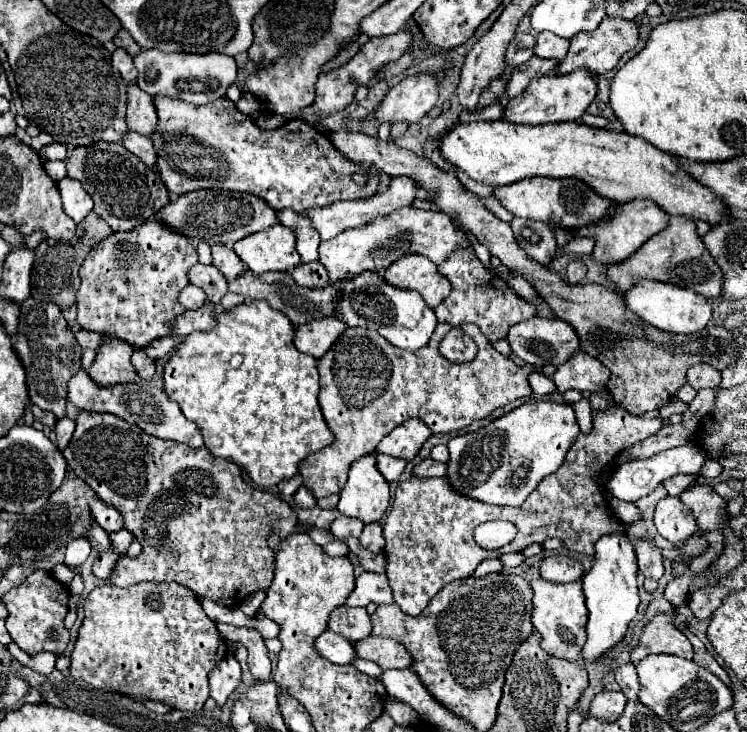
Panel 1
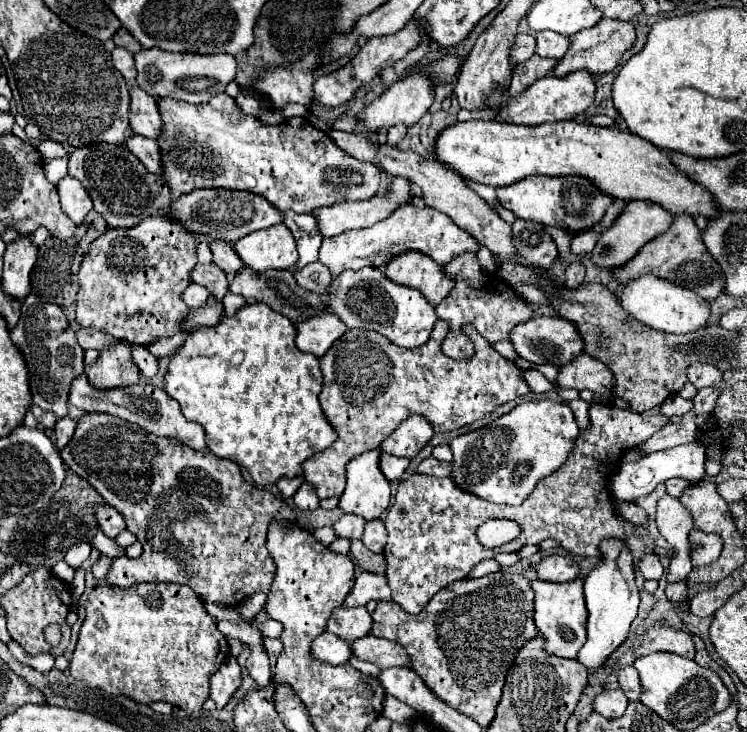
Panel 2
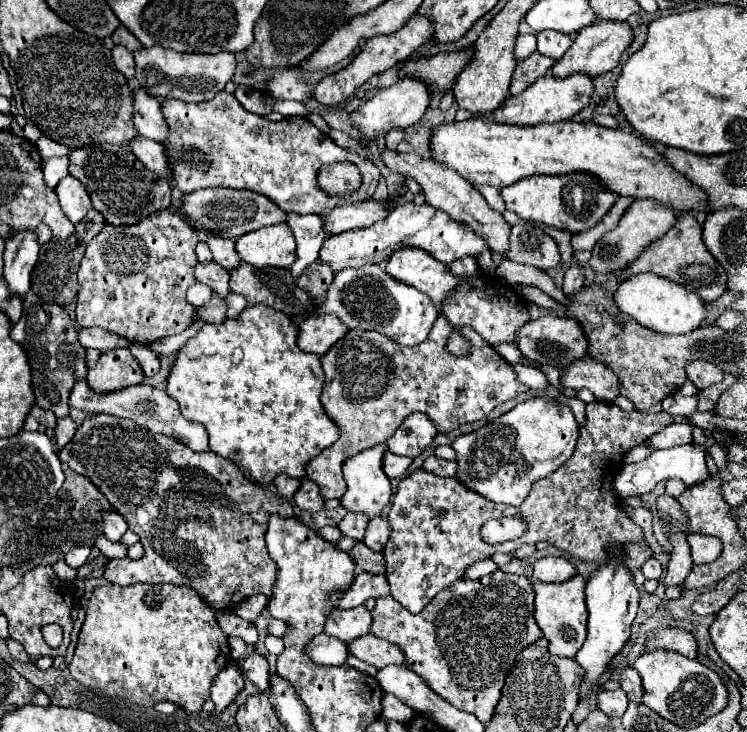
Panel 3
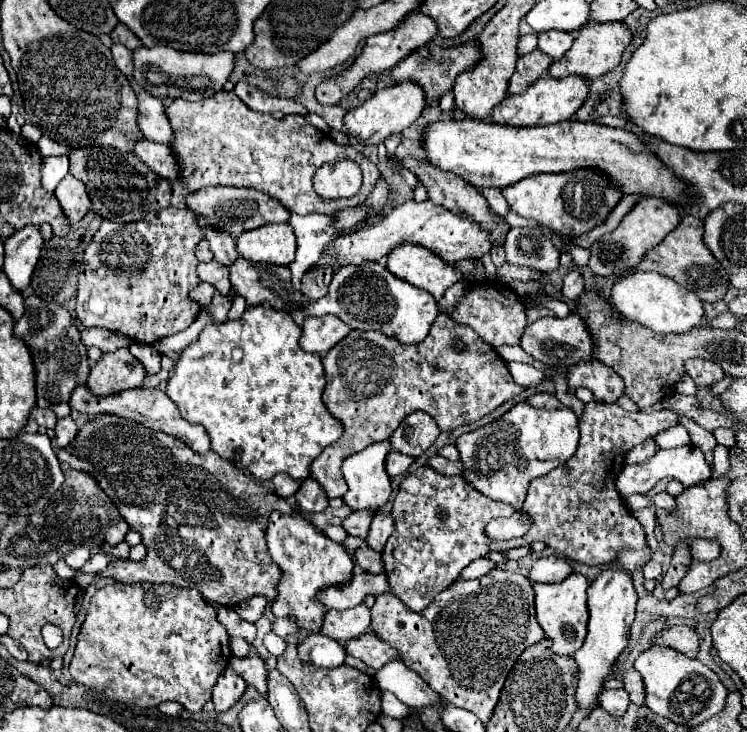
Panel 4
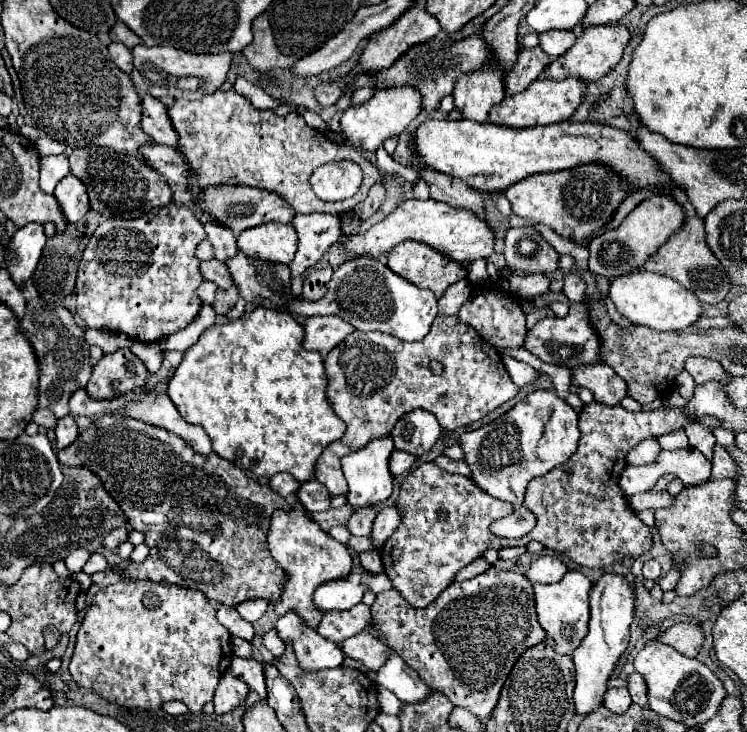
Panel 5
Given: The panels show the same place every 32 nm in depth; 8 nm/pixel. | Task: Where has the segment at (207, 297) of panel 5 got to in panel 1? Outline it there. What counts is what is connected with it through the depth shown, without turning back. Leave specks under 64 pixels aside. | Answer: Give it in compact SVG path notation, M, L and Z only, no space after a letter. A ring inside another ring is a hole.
M188 284L184 292L180 292L180 304L184 304L186 310L198 310L204 302L206 302L204 292L192 284Z

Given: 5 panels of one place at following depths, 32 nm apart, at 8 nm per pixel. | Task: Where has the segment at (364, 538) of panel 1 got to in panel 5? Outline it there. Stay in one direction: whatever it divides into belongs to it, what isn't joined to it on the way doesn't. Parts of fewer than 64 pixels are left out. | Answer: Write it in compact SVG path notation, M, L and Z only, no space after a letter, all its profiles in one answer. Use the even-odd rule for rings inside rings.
M394 506L382 508L372 526L372 534L370 534L372 544L380 550L384 546L384 542L388 540L388 536L396 530L398 524L400 524L400 512Z

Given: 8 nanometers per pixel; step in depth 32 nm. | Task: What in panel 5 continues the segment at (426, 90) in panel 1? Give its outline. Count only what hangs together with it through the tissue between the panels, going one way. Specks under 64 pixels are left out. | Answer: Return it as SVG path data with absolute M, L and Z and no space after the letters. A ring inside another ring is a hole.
M398 86L398 88L380 88L374 96L358 106L352 106L342 116L342 134L346 142L362 152L374 152L386 138L402 134L402 130L420 114L422 110L422 96L412 86Z

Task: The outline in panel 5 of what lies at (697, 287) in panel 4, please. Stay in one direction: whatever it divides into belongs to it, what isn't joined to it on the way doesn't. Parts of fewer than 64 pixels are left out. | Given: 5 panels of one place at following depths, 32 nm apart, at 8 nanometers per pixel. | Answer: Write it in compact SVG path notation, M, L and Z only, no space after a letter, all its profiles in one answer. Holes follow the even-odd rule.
M686 218L684 224L680 226L680 230L676 230L670 240L666 240L644 264L642 270L650 270L650 272L658 272L664 276L674 278L676 282L680 282L684 288L688 288L690 292L694 292L698 296L700 302L708 302L708 304L716 304L722 302L724 296L730 290L730 280L722 268L722 264L718 262L718 258L712 254L712 250L708 248L706 240L704 240L706 232L704 232L704 222L702 218Z

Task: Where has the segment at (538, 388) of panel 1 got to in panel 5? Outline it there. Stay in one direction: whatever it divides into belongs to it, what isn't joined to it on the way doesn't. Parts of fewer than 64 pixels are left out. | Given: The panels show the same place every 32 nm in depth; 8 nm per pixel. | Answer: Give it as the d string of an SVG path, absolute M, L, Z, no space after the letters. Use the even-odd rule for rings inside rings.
M502 356L502 360L504 360L504 366L510 372L510 378L516 386L526 386L538 378L538 370L534 370L532 366L528 366L524 362L518 362L508 356Z

